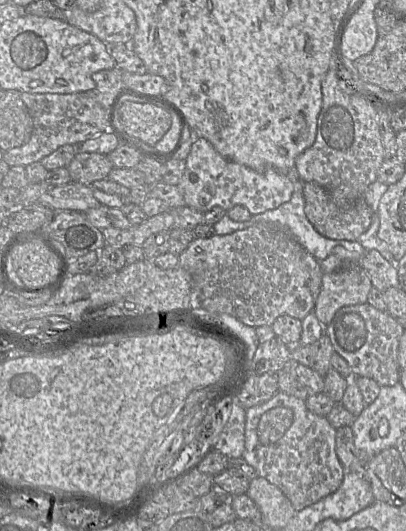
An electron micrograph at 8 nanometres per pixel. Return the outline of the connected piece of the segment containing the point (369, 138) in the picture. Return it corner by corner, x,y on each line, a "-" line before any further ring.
330,68
322,80
322,107
317,120
315,142
295,159
295,170
303,182
316,183
335,199
340,206
351,206
363,199
369,185
377,180
377,171
384,161
377,110
348,82
339,77
337,68

